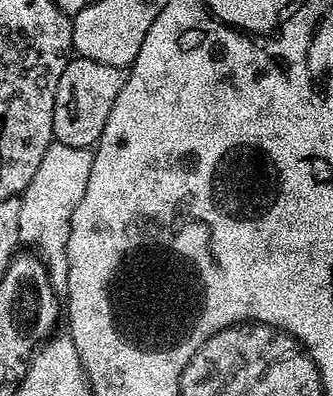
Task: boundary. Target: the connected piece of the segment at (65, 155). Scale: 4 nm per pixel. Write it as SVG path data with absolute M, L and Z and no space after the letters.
M53 142L46 150L46 154L42 154L42 162L34 173L34 178L30 178L26 190L20 196L18 226L21 241L25 245L33 244L28 246L31 246L35 255L43 260L48 268L50 282L57 290L68 287L70 220L78 202L82 202L82 194L86 194L86 182L90 182L92 154L92 148L79 148Z

